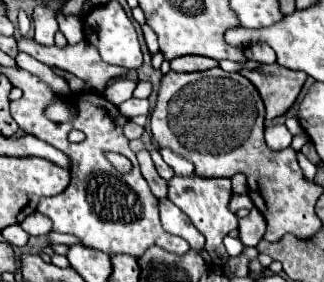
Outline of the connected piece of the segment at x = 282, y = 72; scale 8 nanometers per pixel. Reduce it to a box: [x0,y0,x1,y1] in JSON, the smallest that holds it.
[240,63,306,121]

